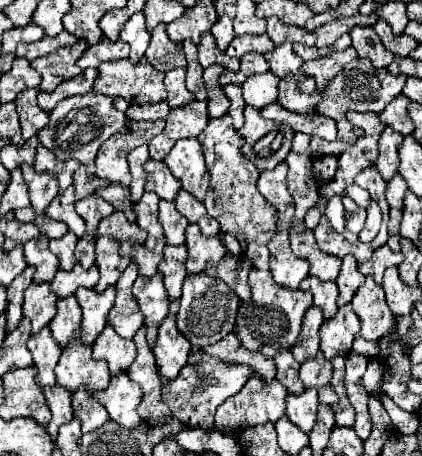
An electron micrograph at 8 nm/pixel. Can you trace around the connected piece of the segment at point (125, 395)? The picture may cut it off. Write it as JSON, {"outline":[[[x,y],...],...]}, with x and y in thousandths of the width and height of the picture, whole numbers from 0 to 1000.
{"outline":[[[287,820],[268,829],[254,846],[254,855],[225,864],[225,877],[239,882],[263,921],[277,925],[291,939],[320,939],[334,934],[334,917],[325,908],[325,890],[334,882],[334,851],[301,829],[301,820]]]}

